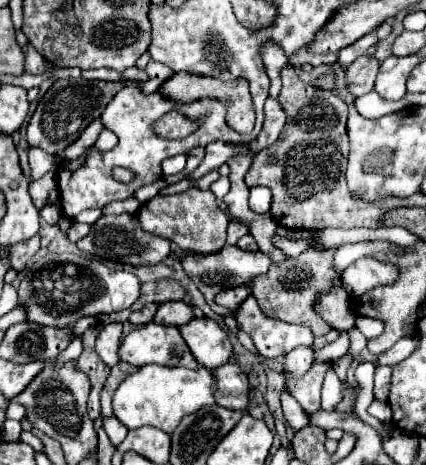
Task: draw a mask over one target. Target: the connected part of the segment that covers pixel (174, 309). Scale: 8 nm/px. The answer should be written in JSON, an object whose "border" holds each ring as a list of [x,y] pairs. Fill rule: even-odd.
{"border":[[[163,302],[153,318],[157,324],[169,324],[169,326],[181,326],[187,324],[193,318],[191,306],[185,302]]]}

